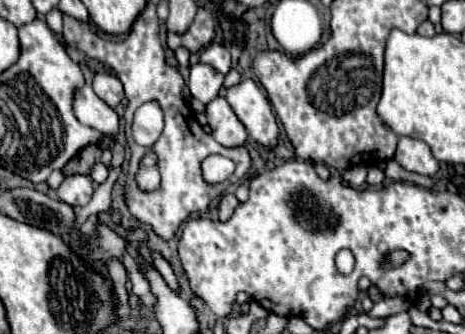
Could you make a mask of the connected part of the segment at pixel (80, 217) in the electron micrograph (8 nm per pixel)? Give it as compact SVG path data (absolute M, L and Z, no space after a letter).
M111 168L109 170L109 178L97 186L97 192L93 194L93 200L87 206L81 206L75 210L77 214L77 226L81 222L85 222L89 216L97 216L99 212L109 212L111 210L111 186L115 184L117 176L121 174L121 168Z

